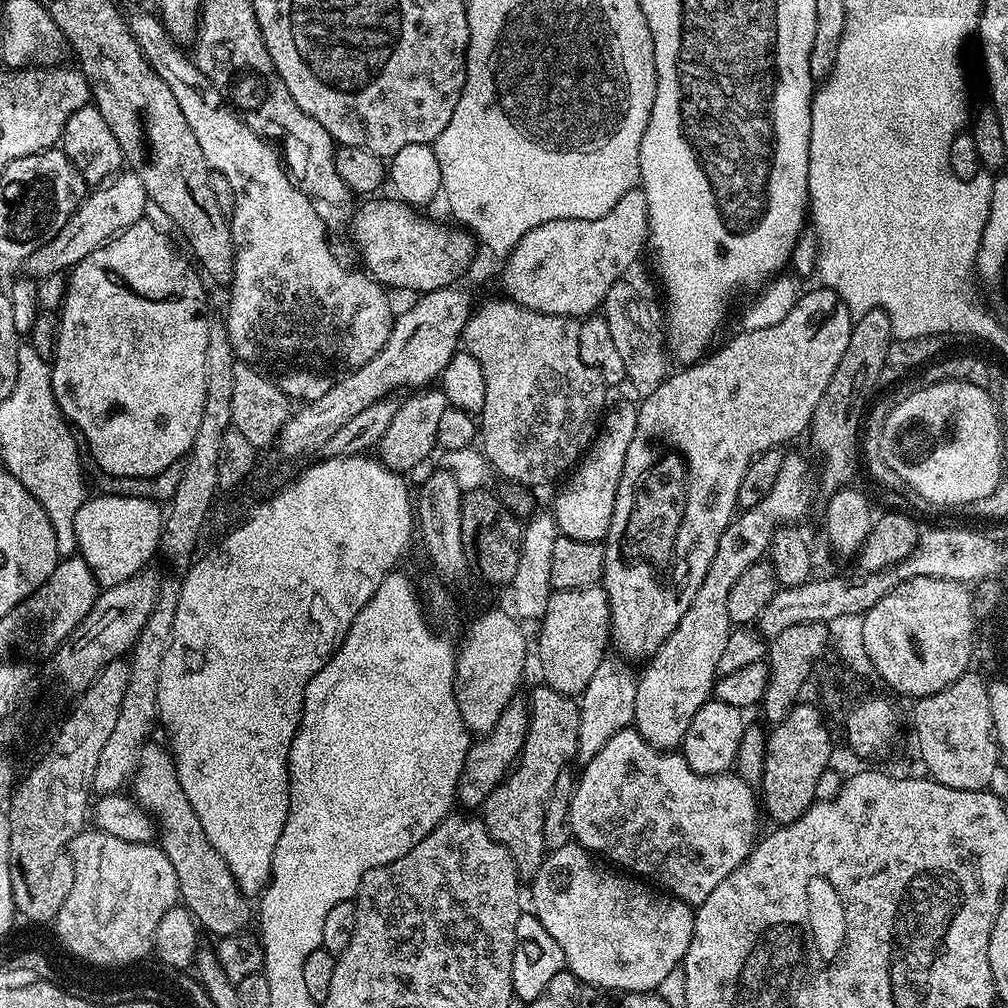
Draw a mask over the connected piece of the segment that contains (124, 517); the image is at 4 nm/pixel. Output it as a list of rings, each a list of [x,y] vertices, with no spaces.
[[[89,495],[84,505],[74,514],[76,552],[90,566],[101,589],[118,586],[132,576],[145,571],[148,559],[157,555],[160,534],[164,531],[161,505],[146,498]]]

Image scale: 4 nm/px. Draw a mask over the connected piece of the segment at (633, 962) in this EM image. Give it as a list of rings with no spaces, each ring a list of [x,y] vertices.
[[[575,842],[551,849],[545,855],[536,875],[530,880],[531,911],[538,918],[538,922],[546,926],[550,938],[554,938],[558,946],[562,946],[567,971],[573,972],[582,983],[601,990],[617,988],[620,994],[656,992],[662,978],[683,965],[690,938],[694,934],[693,905],[682,902],[663,890],[657,890],[631,875],[603,866],[608,867],[587,848],[582,848]]]

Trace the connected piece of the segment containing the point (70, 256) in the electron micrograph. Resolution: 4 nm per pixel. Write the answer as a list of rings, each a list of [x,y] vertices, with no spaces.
[[[130,170],[121,171],[107,182],[93,187],[84,197],[84,201],[76,207],[76,212],[58,230],[58,234],[48,243],[38,246],[34,254],[23,261],[27,275],[32,278],[43,278],[67,273],[86,254],[94,254],[94,250],[102,247],[106,241],[117,236],[124,228],[134,222],[145,219],[144,207],[149,207],[150,201],[142,182]]]

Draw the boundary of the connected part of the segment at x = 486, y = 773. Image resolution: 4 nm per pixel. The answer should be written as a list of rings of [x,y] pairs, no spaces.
[[[517,698],[502,710],[502,718],[490,729],[483,733],[473,743],[466,754],[464,769],[460,775],[460,785],[456,787],[456,795],[459,803],[465,804],[465,809],[476,810],[483,805],[484,799],[492,793],[504,780],[504,777],[512,771],[515,763],[520,758],[520,751],[526,742],[528,733],[528,709],[529,705]]]

